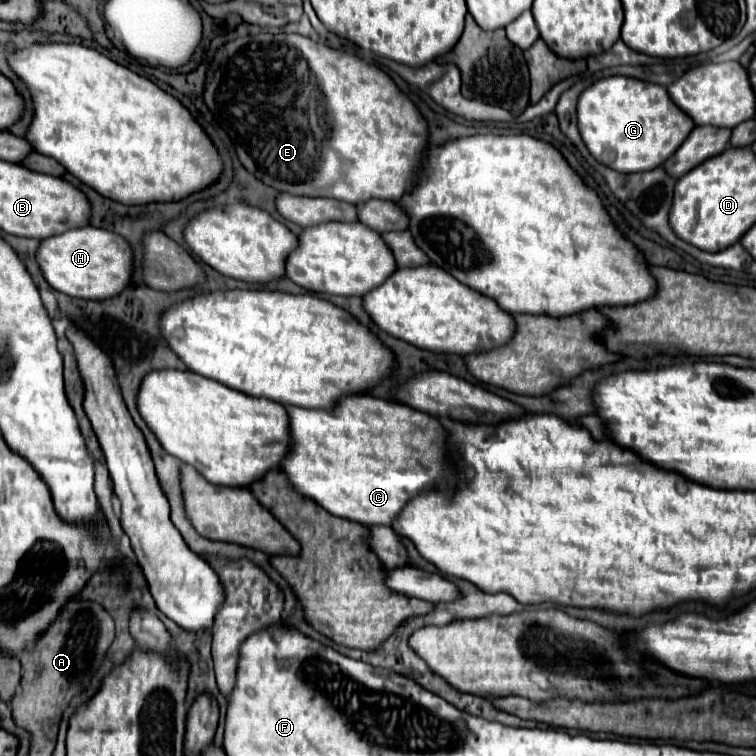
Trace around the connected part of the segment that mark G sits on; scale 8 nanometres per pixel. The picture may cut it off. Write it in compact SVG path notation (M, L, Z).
M610 76L594 82L578 100L578 128L590 154L618 172L638 172L662 166L694 128L694 120L682 112L660 84L628 76Z

